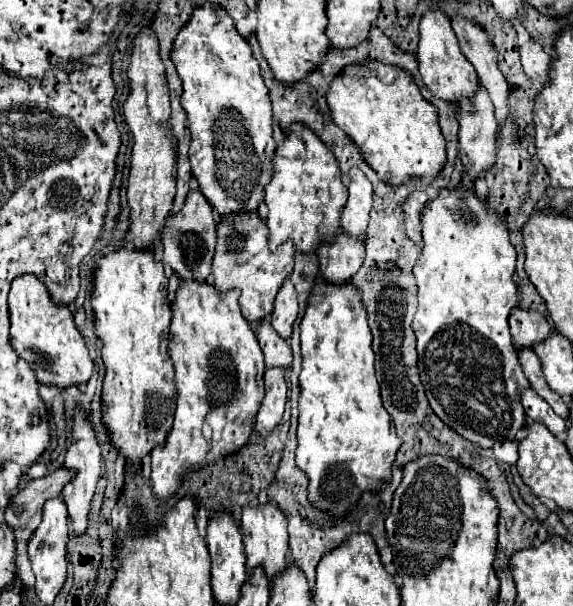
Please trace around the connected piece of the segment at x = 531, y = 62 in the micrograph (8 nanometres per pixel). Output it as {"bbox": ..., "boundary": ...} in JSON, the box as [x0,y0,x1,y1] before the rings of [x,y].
{"bbox":[520,40,550,92],"boundary":[[[528,40],[522,48],[520,48],[520,58],[522,58],[522,66],[524,72],[532,78],[534,86],[538,88],[538,92],[546,86],[548,74],[550,74],[550,54],[544,52],[544,48],[540,44],[536,44],[534,40]]]}

